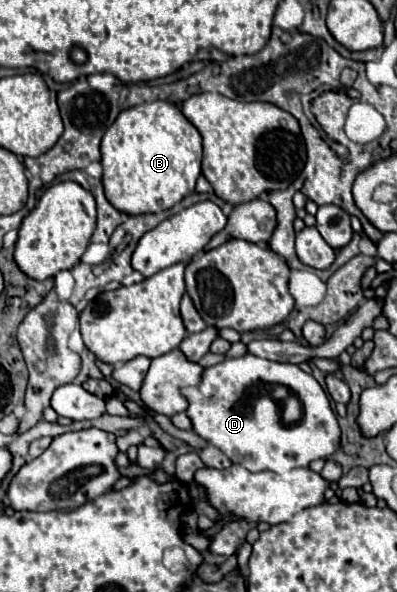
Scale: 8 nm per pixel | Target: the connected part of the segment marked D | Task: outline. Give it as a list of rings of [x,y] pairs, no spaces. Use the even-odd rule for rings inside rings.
[[[245,355],[245,357],[237,357],[237,359],[225,359],[223,363],[207,367],[203,371],[201,385],[185,389],[183,395],[189,399],[187,415],[191,417],[193,431],[201,439],[205,439],[205,441],[213,443],[217,449],[221,449],[233,463],[239,463],[245,469],[253,471],[253,473],[257,473],[257,471],[285,471],[285,469],[293,469],[293,467],[307,467],[315,459],[327,459],[339,447],[341,431],[339,431],[339,423],[337,423],[337,417],[335,417],[333,409],[331,409],[327,393],[313,379],[313,375],[307,375],[297,365],[275,363],[275,361],[267,361],[267,359],[255,357],[255,355]],[[277,385],[287,387],[301,401],[303,415],[293,425],[283,423],[281,405],[273,397],[273,387],[277,387]]]

